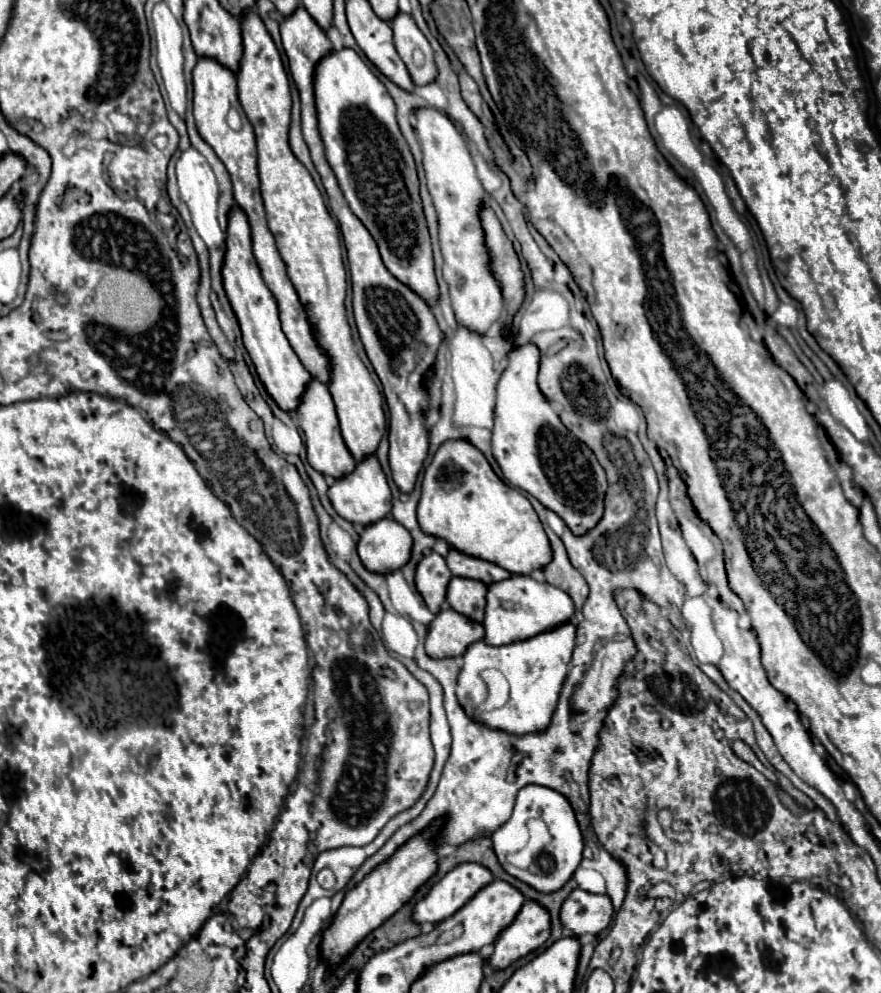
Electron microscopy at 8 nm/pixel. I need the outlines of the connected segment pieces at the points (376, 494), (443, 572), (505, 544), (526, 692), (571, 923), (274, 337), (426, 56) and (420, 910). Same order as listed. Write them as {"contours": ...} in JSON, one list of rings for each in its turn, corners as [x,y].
{"contours":[[[[367,455],[355,465],[355,469],[343,477],[337,477],[327,491],[333,509],[351,523],[369,525],[391,513],[391,489],[385,479],[385,473],[375,455]]],[[[431,551],[419,561],[415,571],[415,585],[431,613],[439,613],[445,605],[447,583],[451,577],[453,573],[447,569],[447,563],[439,553]]],[[[467,439],[447,441],[425,469],[417,519],[425,533],[447,539],[451,547],[479,557],[519,575],[529,575],[551,561],[549,539],[531,503],[517,491],[511,493],[491,469],[485,455]]],[[[571,621],[561,623],[557,627],[553,627],[551,631],[543,631],[535,637],[523,639],[523,641],[515,641],[509,645],[487,645],[485,641],[475,641],[467,647],[467,651],[463,653],[463,669],[459,673],[459,683],[457,683],[457,697],[459,703],[469,709],[471,713],[471,685],[473,685],[473,669],[499,669],[505,673],[509,687],[511,687],[511,695],[507,705],[503,705],[501,709],[493,709],[493,711],[477,711],[473,709],[473,715],[481,721],[487,723],[493,729],[503,729],[515,735],[523,735],[523,733],[533,733],[533,731],[543,731],[547,729],[551,715],[557,707],[557,699],[563,687],[563,681],[567,679],[569,673],[569,663],[573,657],[573,647],[575,647],[575,625]]],[[[573,889],[561,905],[559,921],[573,935],[599,935],[611,921],[613,905],[607,895],[593,895],[583,889]]],[[[239,207],[231,209],[229,215],[229,229],[227,229],[227,251],[225,251],[225,265],[223,265],[223,287],[227,293],[227,299],[239,319],[241,333],[243,333],[243,345],[249,351],[257,375],[263,381],[267,393],[277,401],[277,405],[285,411],[293,411],[299,405],[299,399],[303,395],[305,385],[311,381],[311,373],[303,369],[303,363],[299,357],[295,357],[295,351],[291,349],[285,333],[279,325],[279,313],[273,299],[273,293],[267,289],[259,265],[253,257],[251,249],[251,231],[245,213]]],[[[399,11],[391,19],[391,29],[393,29],[397,53],[403,59],[405,67],[409,69],[413,83],[427,85],[435,81],[437,67],[433,61],[433,49],[425,39],[425,35],[419,31],[415,19],[409,13]]],[[[461,863],[455,869],[451,869],[447,875],[443,875],[427,893],[423,899],[419,899],[411,911],[411,921],[415,921],[415,925],[423,925],[423,923],[439,923],[447,917],[451,917],[457,909],[461,909],[481,887],[485,887],[487,883],[493,881],[493,875],[487,867],[479,865],[479,863]]]]}

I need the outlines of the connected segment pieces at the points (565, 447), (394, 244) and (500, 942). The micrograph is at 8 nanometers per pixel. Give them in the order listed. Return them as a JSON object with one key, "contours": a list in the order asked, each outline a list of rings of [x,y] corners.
{"contours":[[[[533,343],[515,345],[507,355],[507,367],[497,383],[493,457],[511,485],[527,491],[547,509],[553,509],[575,535],[583,535],[603,515],[605,471],[593,451],[559,421],[547,397],[543,397],[537,385],[539,361],[539,349]]],[[[349,47],[339,51],[331,51],[315,65],[313,73],[313,91],[315,91],[315,107],[317,107],[317,121],[319,133],[325,145],[325,155],[335,171],[335,177],[341,185],[341,191],[351,207],[351,211],[361,219],[367,231],[379,245],[381,257],[385,267],[419,293],[425,301],[437,297],[437,281],[433,273],[433,253],[427,223],[423,217],[423,207],[419,199],[419,181],[413,163],[413,155],[397,127],[395,119],[395,103],[387,93],[385,85],[373,75],[367,63]]],[[[527,901],[513,923],[495,939],[487,965],[493,969],[507,969],[519,957],[541,947],[549,939],[549,927],[549,913],[541,905]]]]}

